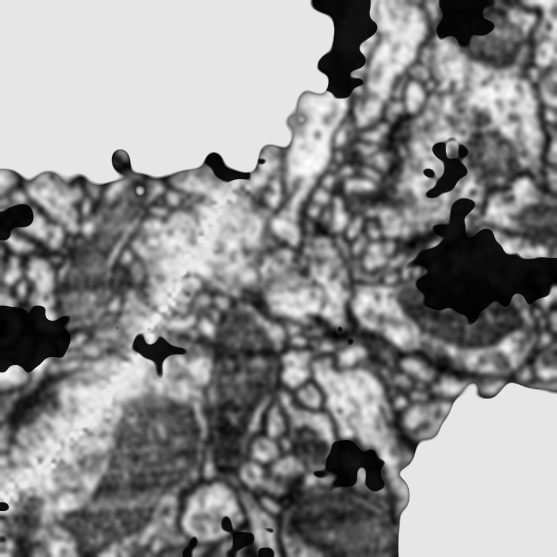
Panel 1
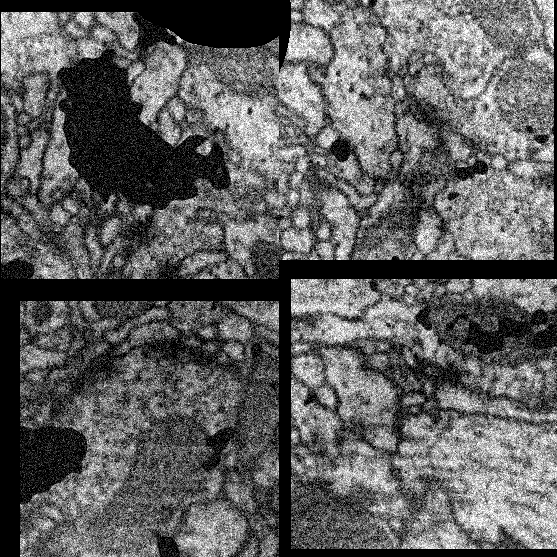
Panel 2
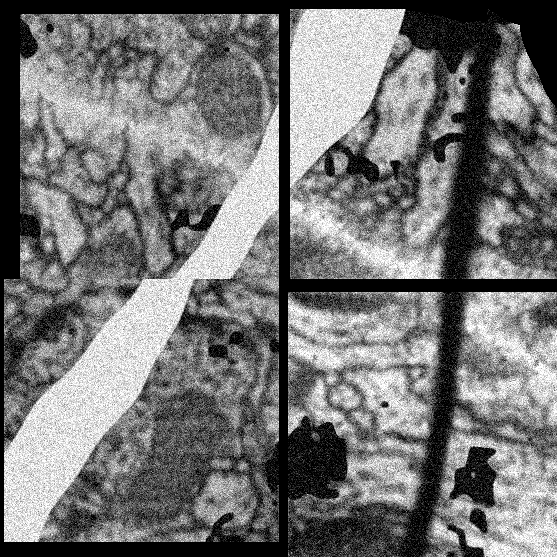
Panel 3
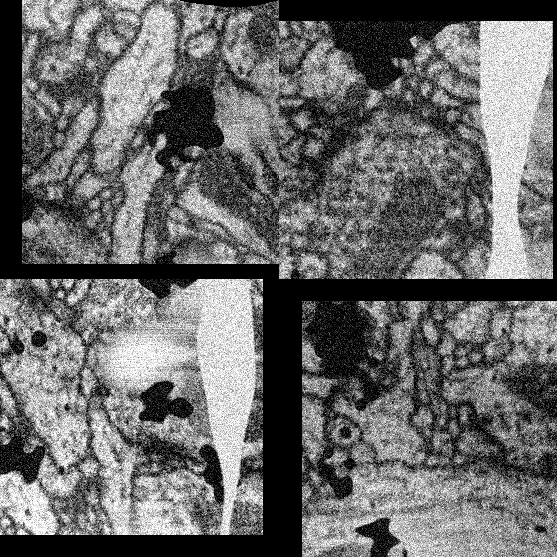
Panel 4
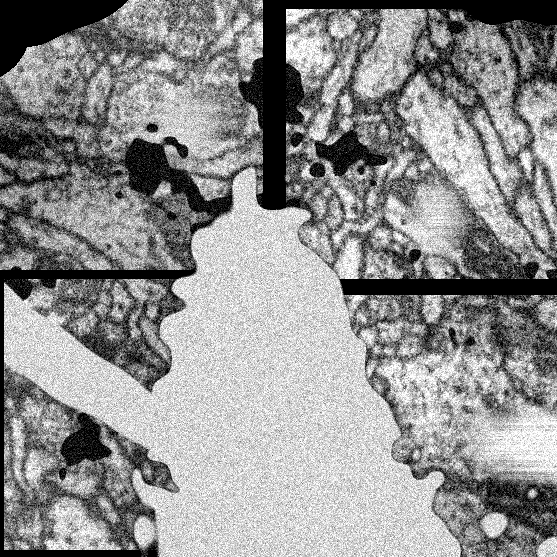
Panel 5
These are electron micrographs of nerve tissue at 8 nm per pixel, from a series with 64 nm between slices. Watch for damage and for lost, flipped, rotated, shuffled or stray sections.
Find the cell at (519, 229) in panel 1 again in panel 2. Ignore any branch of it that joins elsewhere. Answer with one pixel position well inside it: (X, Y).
(265, 251)

